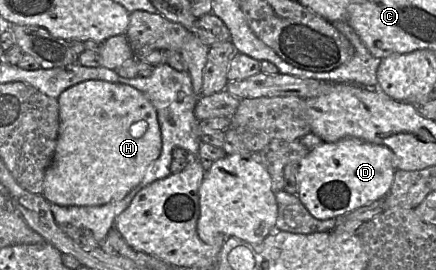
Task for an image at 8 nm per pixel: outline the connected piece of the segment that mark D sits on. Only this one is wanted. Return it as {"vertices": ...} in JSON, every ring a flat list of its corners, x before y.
{"vertices":[[356,138,322,142,298,163,297,197,318,220,344,219,350,212,385,198,391,189,395,172,394,156,387,146]]}

